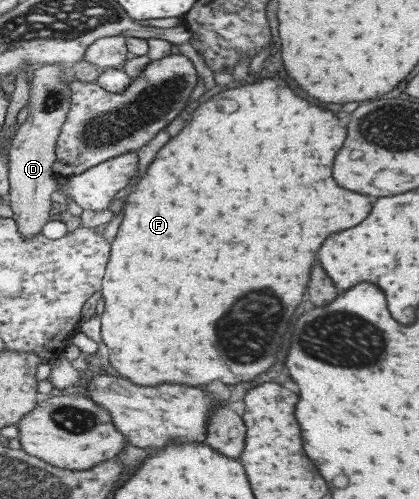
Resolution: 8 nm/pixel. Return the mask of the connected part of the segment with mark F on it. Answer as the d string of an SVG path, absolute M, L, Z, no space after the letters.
M265 78L257 84L247 84L235 88L231 92L223 92L213 100L201 104L193 120L183 128L179 136L175 136L165 148L162 148L151 164L149 172L143 176L139 186L129 196L129 206L125 208L125 220L121 224L121 232L117 240L112 242L112 254L106 269L102 296L105 300L102 312L102 337L108 347L110 365L121 372L131 382L139 386L157 386L165 382L179 382L189 386L203 386L215 380L225 384L241 384L255 380L259 374L269 370L283 352L287 334L291 332L293 316L297 306L303 302L305 292L309 288L311 270L315 266L315 258L321 250L321 244L343 230L359 226L371 212L377 198L369 198L351 190L341 188L333 178L333 162L337 152L345 146L347 128L343 128L337 116L325 108L313 106L311 102L299 98L293 88L277 78Z

